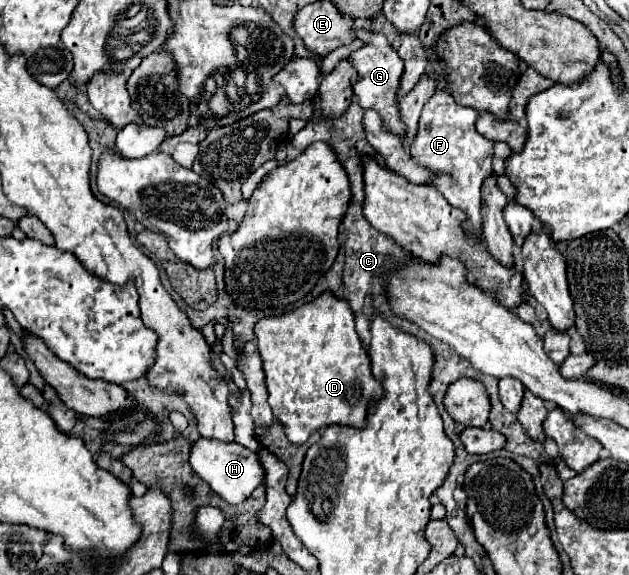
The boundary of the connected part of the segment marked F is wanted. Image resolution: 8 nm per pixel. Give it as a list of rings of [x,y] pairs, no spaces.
[[[446,86],[434,92],[434,96],[426,102],[420,122],[418,122],[418,134],[414,136],[410,144],[410,154],[426,164],[428,168],[434,168],[438,172],[438,180],[434,180],[434,188],[438,188],[444,198],[456,206],[462,208],[468,216],[468,222],[464,228],[472,236],[482,236],[482,218],[480,218],[480,188],[486,176],[490,176],[492,170],[492,156],[494,156],[494,142],[486,140],[476,130],[478,112],[472,108],[456,104],[454,96],[448,92]]]

